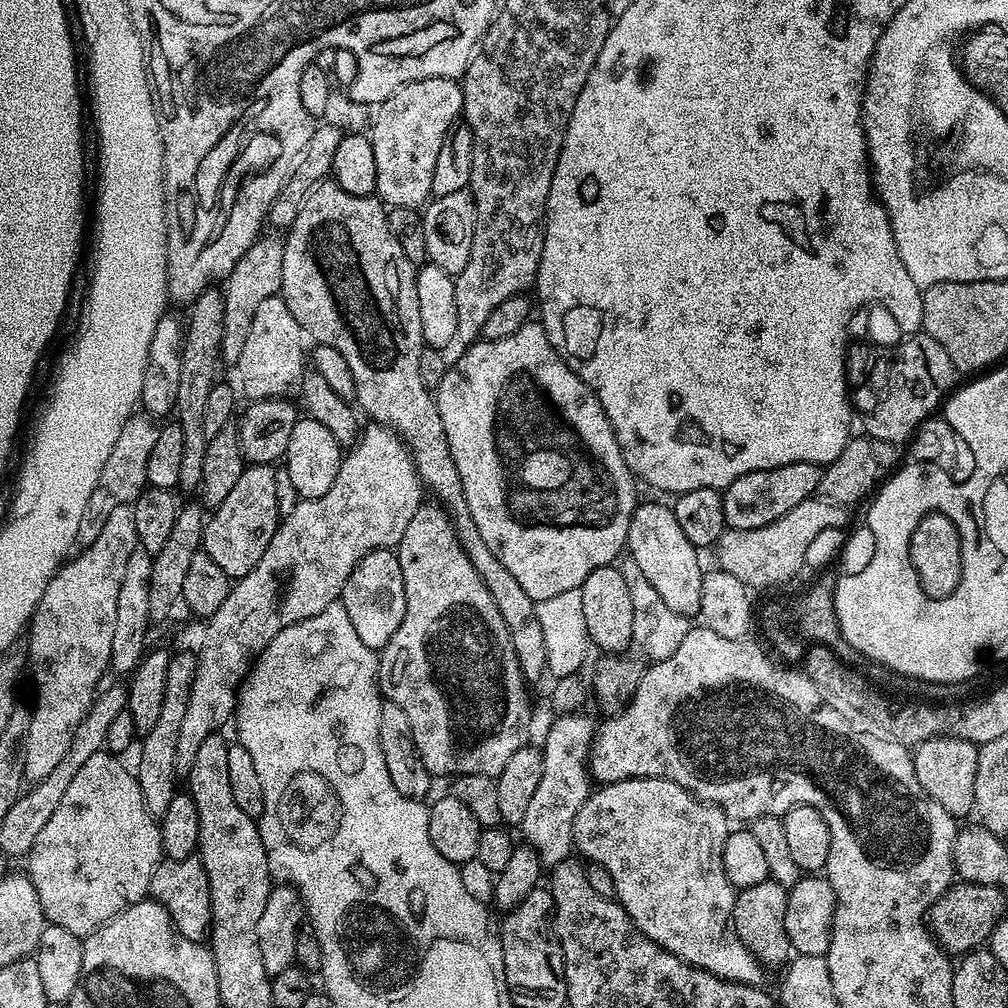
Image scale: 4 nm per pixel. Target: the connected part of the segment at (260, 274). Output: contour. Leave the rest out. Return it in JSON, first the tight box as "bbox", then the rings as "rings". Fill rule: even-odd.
{"bbox":[222,234,284,366],"rings":[[[272,234],[276,236],[261,235],[250,246],[250,250],[246,250],[246,254],[242,254],[242,258],[238,258],[238,262],[234,266],[234,270],[223,281],[222,291],[224,296],[224,342],[222,345],[222,360],[228,366],[235,365],[236,360],[242,354],[242,346],[246,343],[246,334],[250,334],[250,326],[254,322],[254,314],[258,310],[261,302],[266,302],[266,298],[277,295],[282,286],[282,254],[284,253],[284,236],[280,234]]]}

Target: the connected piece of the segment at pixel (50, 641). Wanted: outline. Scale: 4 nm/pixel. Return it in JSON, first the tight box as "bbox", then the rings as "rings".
{"bbox":[24,505,137,781],"rings":[[[133,505],[118,506],[106,526],[102,526],[102,534],[80,550],[84,552],[77,551],[60,565],[31,616],[32,637],[26,643],[26,652],[37,660],[30,668],[30,676],[32,672],[36,683],[36,701],[30,704],[32,721],[24,742],[25,781],[44,780],[66,758],[77,726],[86,718],[98,695],[96,683],[103,678],[104,671],[109,671],[112,659],[118,590],[122,590],[126,562],[130,562],[137,550]]]}

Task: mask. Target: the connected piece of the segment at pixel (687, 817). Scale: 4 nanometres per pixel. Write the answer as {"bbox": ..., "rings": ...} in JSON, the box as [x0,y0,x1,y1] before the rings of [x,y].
{"bbox":[572,778,765,985],"rings":[[[634,778],[633,780],[623,780],[622,782],[614,782],[613,784],[599,785],[586,798],[586,802],[582,802],[582,810],[578,810],[578,814],[574,818],[574,838],[572,839],[575,851],[579,853],[585,861],[597,864],[598,866],[606,866],[606,871],[610,873],[610,878],[614,878],[614,890],[616,891],[616,900],[626,910],[626,914],[631,920],[636,921],[636,930],[641,936],[650,938],[660,948],[665,948],[670,954],[674,954],[678,958],[682,958],[686,963],[694,968],[701,968],[710,974],[714,974],[723,980],[732,980],[736,984],[754,984],[763,985],[765,965],[757,960],[756,955],[742,943],[736,936],[732,928],[732,911],[736,909],[737,889],[730,882],[730,878],[726,876],[726,870],[723,866],[723,850],[726,846],[726,838],[730,831],[730,821],[728,815],[721,808],[710,803],[709,800],[699,800],[694,794],[690,794],[682,786],[678,786],[678,782],[670,782],[662,778]]]}

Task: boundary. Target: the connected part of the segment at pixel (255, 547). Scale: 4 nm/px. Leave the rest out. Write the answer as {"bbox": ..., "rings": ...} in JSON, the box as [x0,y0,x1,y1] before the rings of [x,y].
{"bbox":[202,464,280,578],"rings":[[[248,464],[242,478],[238,478],[234,490],[226,494],[226,502],[222,502],[207,517],[204,526],[204,543],[202,550],[222,568],[229,578],[239,578],[250,574],[250,570],[266,554],[266,546],[270,546],[270,538],[274,538],[276,526],[280,523],[280,507],[278,506],[278,490],[274,486],[276,468],[270,464]]]}

